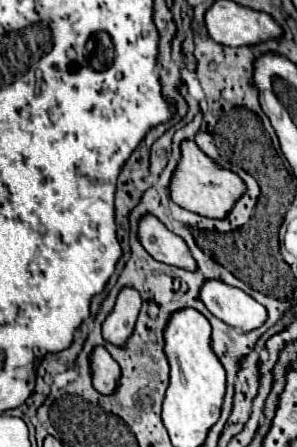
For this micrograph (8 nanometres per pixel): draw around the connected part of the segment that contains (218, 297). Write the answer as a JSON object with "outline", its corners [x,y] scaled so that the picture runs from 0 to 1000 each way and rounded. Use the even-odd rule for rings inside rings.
{"outline":[[[737,626],[690,631],[677,644],[677,671],[717,707],[825,747],[886,729],[899,716],[892,685],[832,662],[818,649],[778,644]]]}

